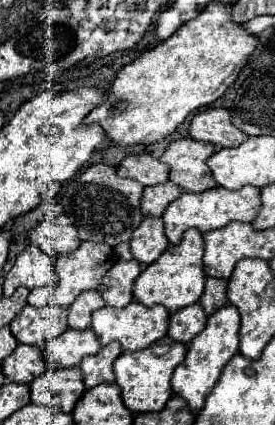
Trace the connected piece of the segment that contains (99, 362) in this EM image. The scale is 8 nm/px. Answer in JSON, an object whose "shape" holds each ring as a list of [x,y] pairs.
{"shape":[[[110,342],[108,346],[100,348],[98,354],[86,356],[82,360],[80,368],[82,368],[82,374],[84,374],[86,388],[94,388],[94,386],[98,386],[102,382],[108,382],[108,384],[114,382],[112,364],[120,356],[120,352],[122,352],[120,344],[118,342]]]}

